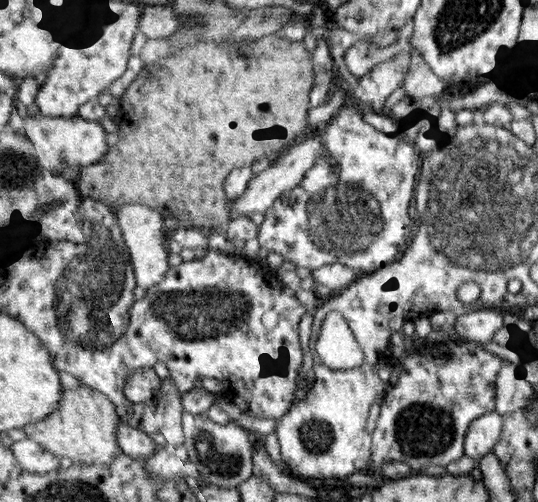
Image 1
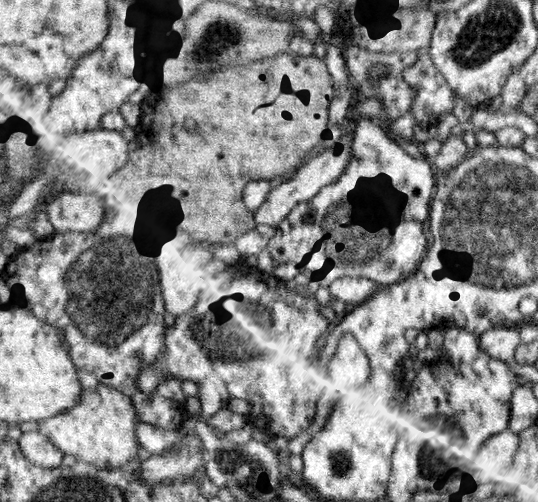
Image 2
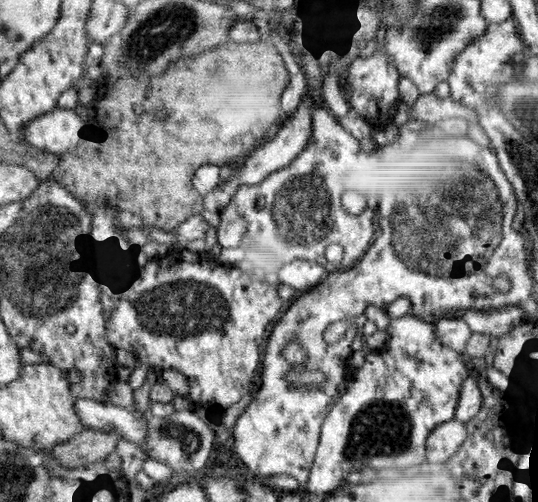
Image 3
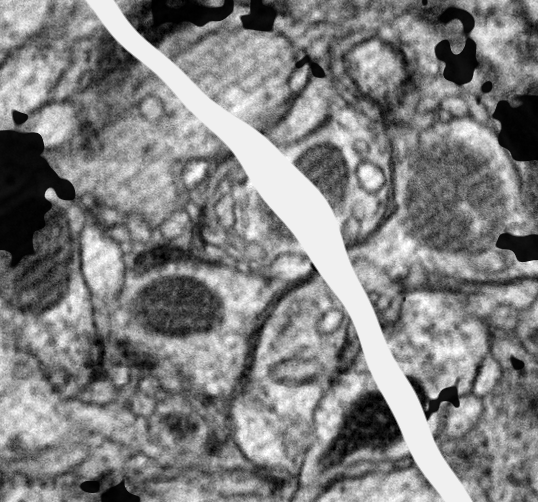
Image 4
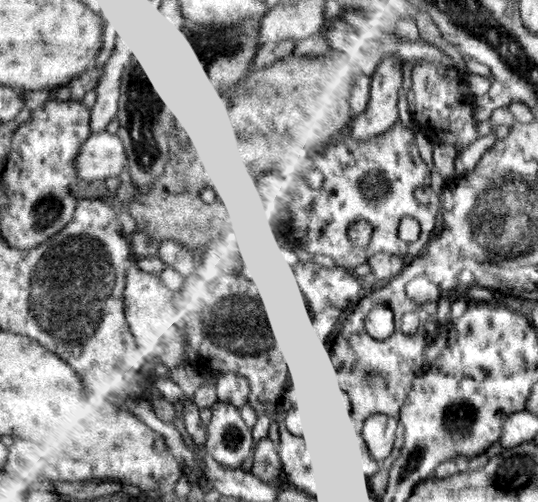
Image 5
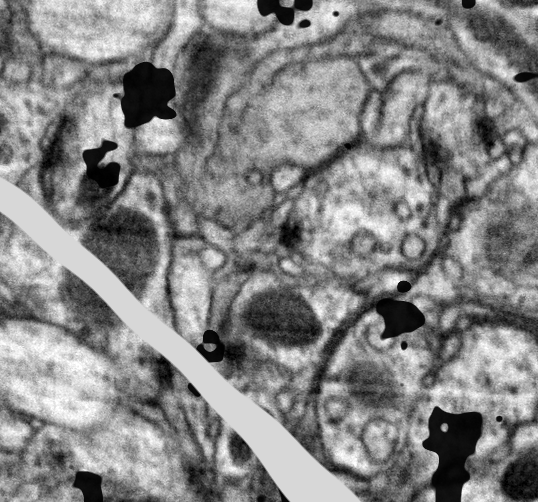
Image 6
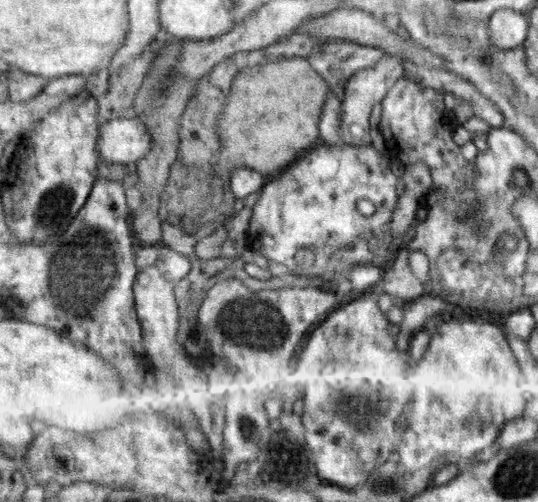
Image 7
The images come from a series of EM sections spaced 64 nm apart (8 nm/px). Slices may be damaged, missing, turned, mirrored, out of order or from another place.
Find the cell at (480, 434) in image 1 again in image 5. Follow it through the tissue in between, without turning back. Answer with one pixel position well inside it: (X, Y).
(523, 426)

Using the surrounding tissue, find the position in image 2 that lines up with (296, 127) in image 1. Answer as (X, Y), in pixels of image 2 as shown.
(312, 143)

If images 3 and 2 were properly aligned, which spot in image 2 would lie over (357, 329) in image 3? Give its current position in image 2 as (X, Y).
(412, 341)

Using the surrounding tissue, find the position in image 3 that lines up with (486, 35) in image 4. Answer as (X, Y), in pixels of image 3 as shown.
(480, 56)

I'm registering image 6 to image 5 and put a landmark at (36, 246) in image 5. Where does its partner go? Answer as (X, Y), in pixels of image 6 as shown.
(86, 215)

